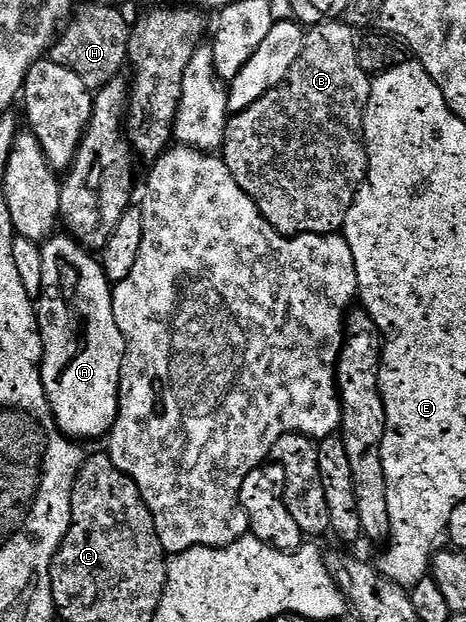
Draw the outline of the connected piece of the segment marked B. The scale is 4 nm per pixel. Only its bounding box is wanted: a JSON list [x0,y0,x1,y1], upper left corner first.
[224,19,371,237]

